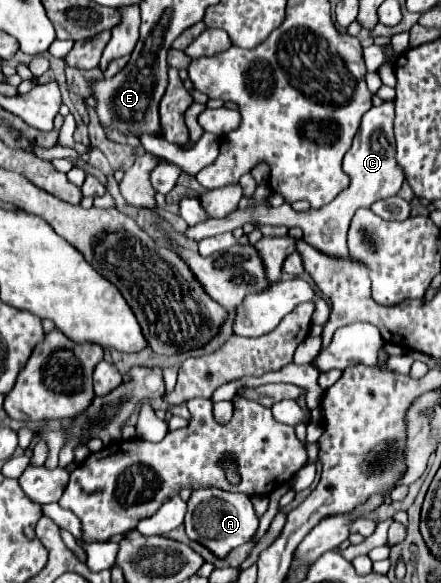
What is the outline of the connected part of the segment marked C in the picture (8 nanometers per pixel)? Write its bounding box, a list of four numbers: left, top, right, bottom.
[185,101,403,257]

